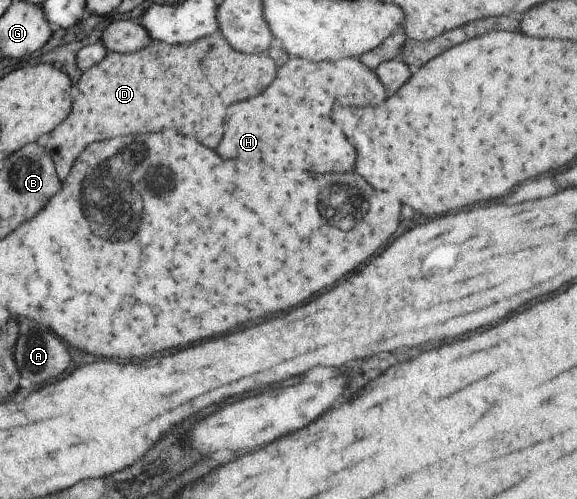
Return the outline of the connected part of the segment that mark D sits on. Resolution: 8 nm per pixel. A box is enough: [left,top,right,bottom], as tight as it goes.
[42,31,276,181]

